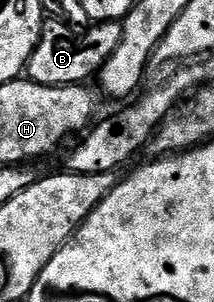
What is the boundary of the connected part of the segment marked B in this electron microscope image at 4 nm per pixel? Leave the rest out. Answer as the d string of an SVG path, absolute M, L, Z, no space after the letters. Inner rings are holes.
M47 19L42 26L40 40L30 61L26 64L25 75L44 86L80 84L89 81L100 72L104 62L120 46L122 26L117 20L104 20L91 23L90 28L73 28L58 20Z

